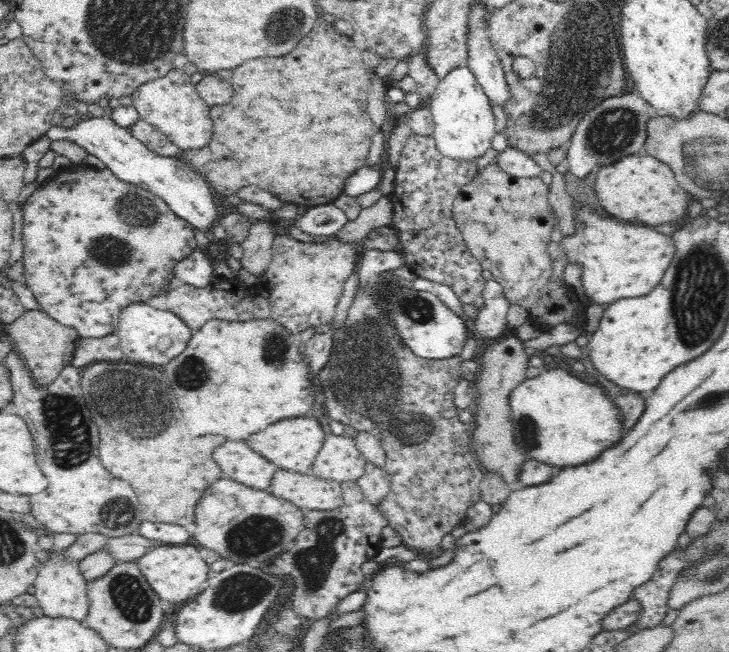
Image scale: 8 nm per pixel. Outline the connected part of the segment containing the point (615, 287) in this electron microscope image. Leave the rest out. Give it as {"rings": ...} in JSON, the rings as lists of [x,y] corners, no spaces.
{"rings":[[[578,202],[575,205],[575,233],[571,237],[562,238],[559,244],[563,250],[561,254],[567,256],[567,264],[582,264],[584,268],[582,293],[591,302],[601,305],[652,292],[662,282],[662,276],[676,254],[672,238],[666,234],[658,234],[646,226],[620,224],[618,220],[604,218],[596,212],[590,212],[590,208],[580,207]]]}

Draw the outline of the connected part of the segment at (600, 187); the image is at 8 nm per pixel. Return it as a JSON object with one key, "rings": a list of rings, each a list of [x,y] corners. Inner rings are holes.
{"rings":[[[634,154],[620,158],[618,164],[600,168],[593,189],[600,205],[612,216],[626,222],[644,222],[650,226],[680,220],[688,210],[688,198],[692,197],[678,186],[668,164],[650,155]]]}

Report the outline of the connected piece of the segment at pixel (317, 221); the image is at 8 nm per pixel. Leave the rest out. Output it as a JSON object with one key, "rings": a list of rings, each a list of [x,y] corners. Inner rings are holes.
{"rings":[[[330,203],[305,208],[304,212],[295,218],[293,225],[306,234],[328,236],[328,234],[336,234],[346,222],[348,222],[348,216],[344,210]]]}

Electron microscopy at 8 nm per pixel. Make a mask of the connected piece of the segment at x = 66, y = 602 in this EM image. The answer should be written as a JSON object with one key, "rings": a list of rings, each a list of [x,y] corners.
{"rings":[[[54,552],[46,562],[40,563],[31,592],[34,593],[44,615],[52,618],[66,617],[78,621],[84,620],[89,609],[87,581],[78,568],[78,561],[70,561],[64,556],[63,552]]]}

